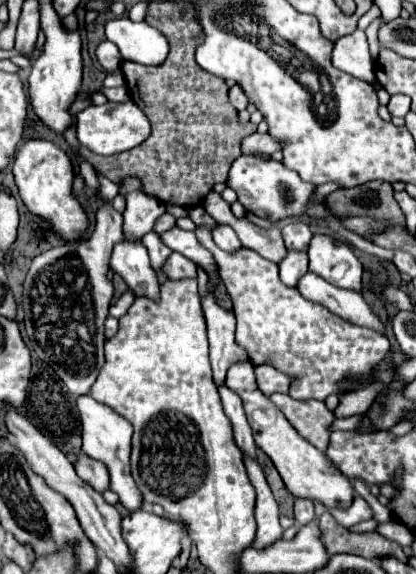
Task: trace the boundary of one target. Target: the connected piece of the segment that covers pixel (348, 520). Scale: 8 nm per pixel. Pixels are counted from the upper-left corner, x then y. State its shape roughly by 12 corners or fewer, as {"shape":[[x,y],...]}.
{"shape":[[356,496],[346,510],[330,510],[342,526],[350,528],[372,518],[372,508]]}

